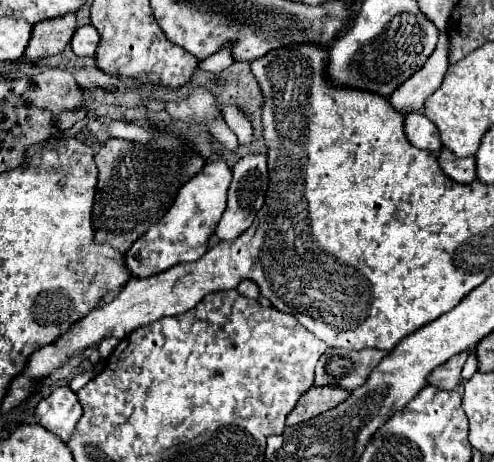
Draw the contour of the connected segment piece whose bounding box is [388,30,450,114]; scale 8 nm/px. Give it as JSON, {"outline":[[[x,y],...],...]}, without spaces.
{"outline":[[[444,30],[428,62],[412,78],[408,78],[408,82],[404,82],[388,100],[402,114],[408,114],[410,110],[412,112],[422,110],[426,98],[434,94],[434,90],[444,82],[444,74],[448,72],[448,68],[450,68],[450,38]]]}

